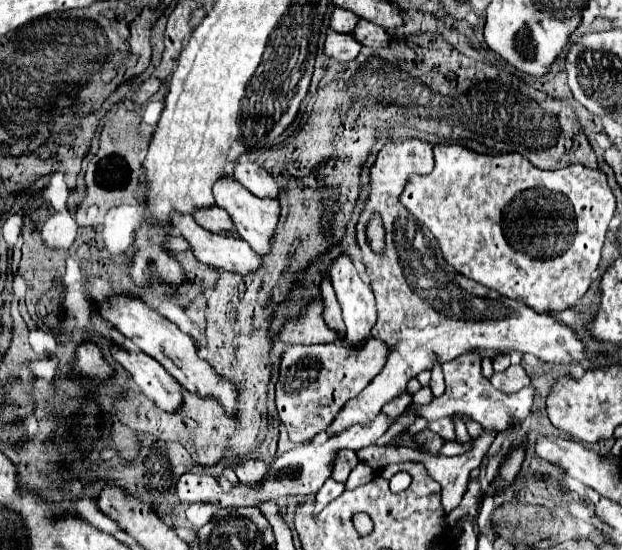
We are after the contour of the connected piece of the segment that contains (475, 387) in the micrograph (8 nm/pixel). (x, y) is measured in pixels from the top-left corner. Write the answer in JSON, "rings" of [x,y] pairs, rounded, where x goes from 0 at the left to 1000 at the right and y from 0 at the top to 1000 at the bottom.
{"rings":[[[768,640],[759,644],[746,644],[727,658],[711,662],[714,680],[715,711],[707,724],[695,727],[691,735],[662,735],[662,742],[675,753],[675,760],[698,767],[717,756],[730,756],[730,753],[749,753],[752,760],[765,764],[772,775],[778,778],[791,778],[801,785],[817,782],[820,775],[830,771],[842,771],[842,764],[852,756],[855,727],[859,727],[859,705],[846,702],[826,716],[810,716],[804,709],[797,709],[772,676],[772,658],[775,647]]]}

